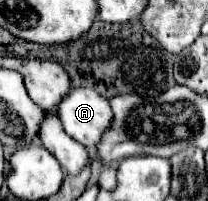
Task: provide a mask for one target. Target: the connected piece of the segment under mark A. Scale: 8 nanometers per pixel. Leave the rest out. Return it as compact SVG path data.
M71 89L57 105L57 115L69 137L85 147L95 147L109 127L111 107L95 89Z

